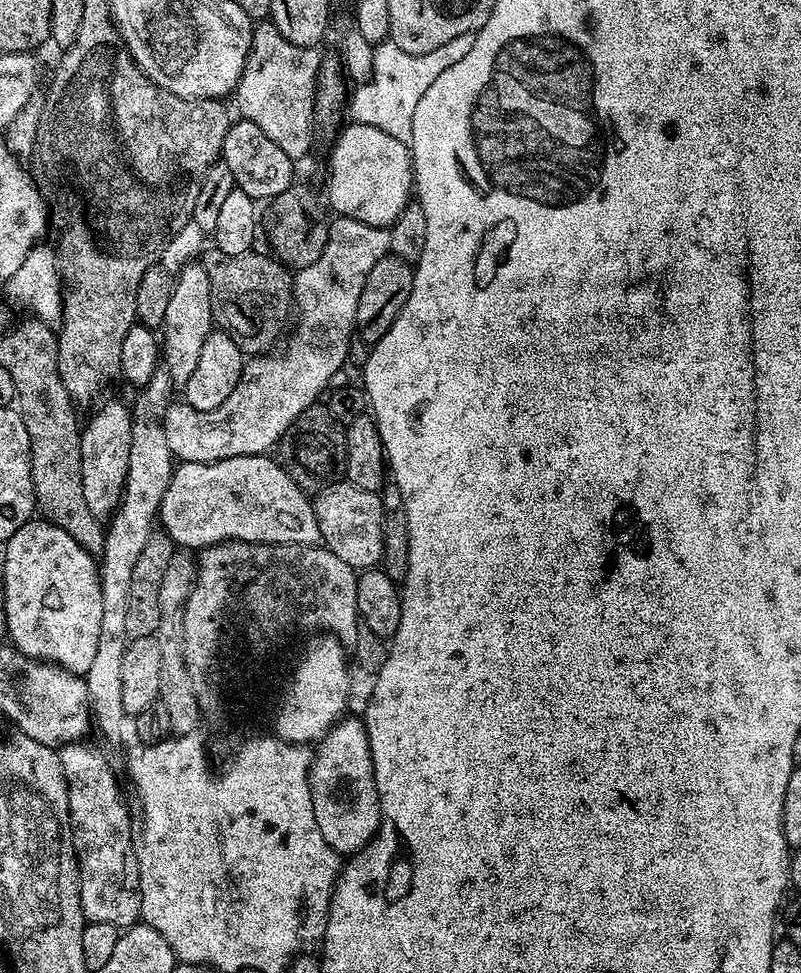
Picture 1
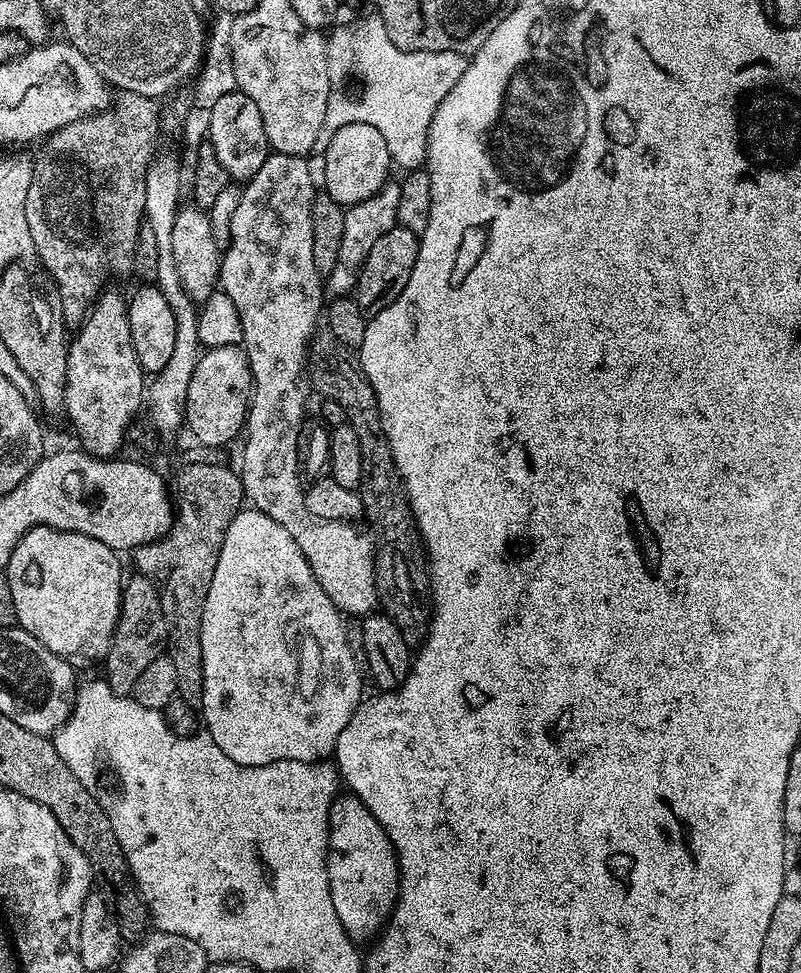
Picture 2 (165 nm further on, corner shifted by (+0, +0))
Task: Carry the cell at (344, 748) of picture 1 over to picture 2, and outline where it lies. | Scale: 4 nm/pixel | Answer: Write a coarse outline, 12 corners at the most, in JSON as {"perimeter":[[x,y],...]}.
{"perimeter":[[333,800],[328,881],[350,937],[389,919],[396,850],[364,803]]}

